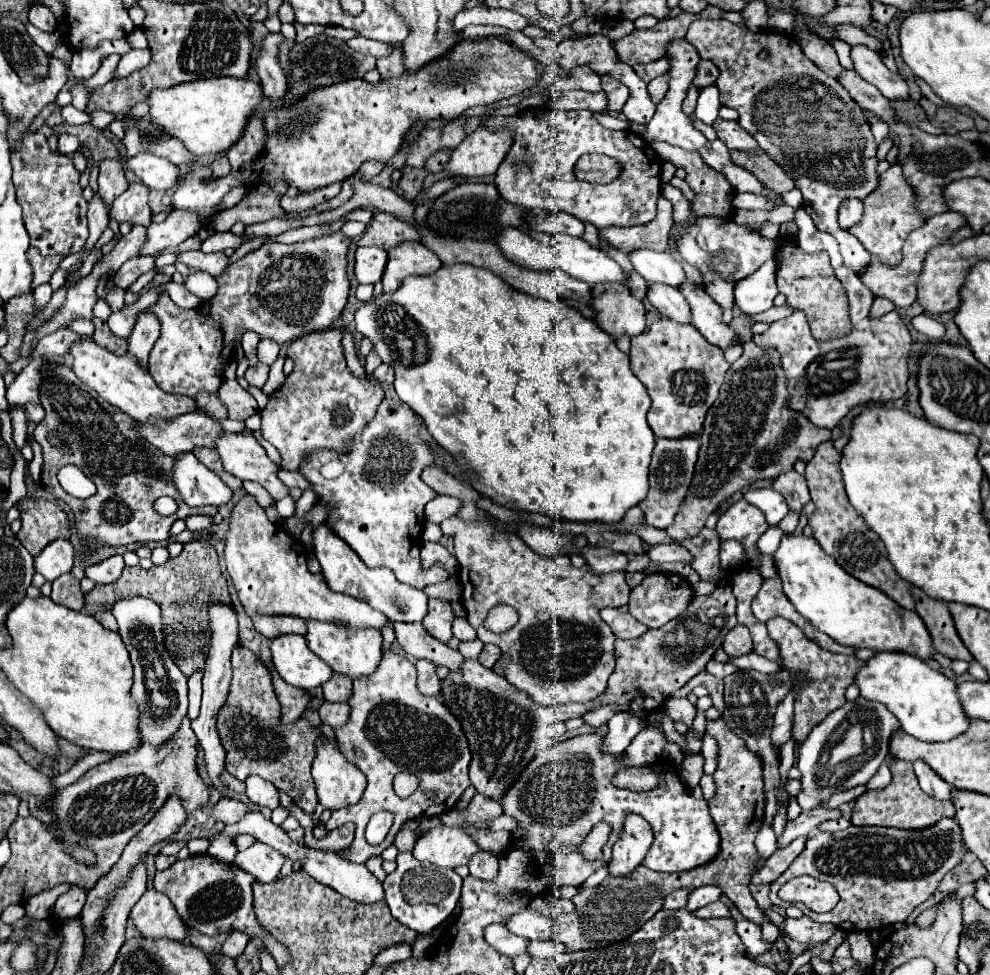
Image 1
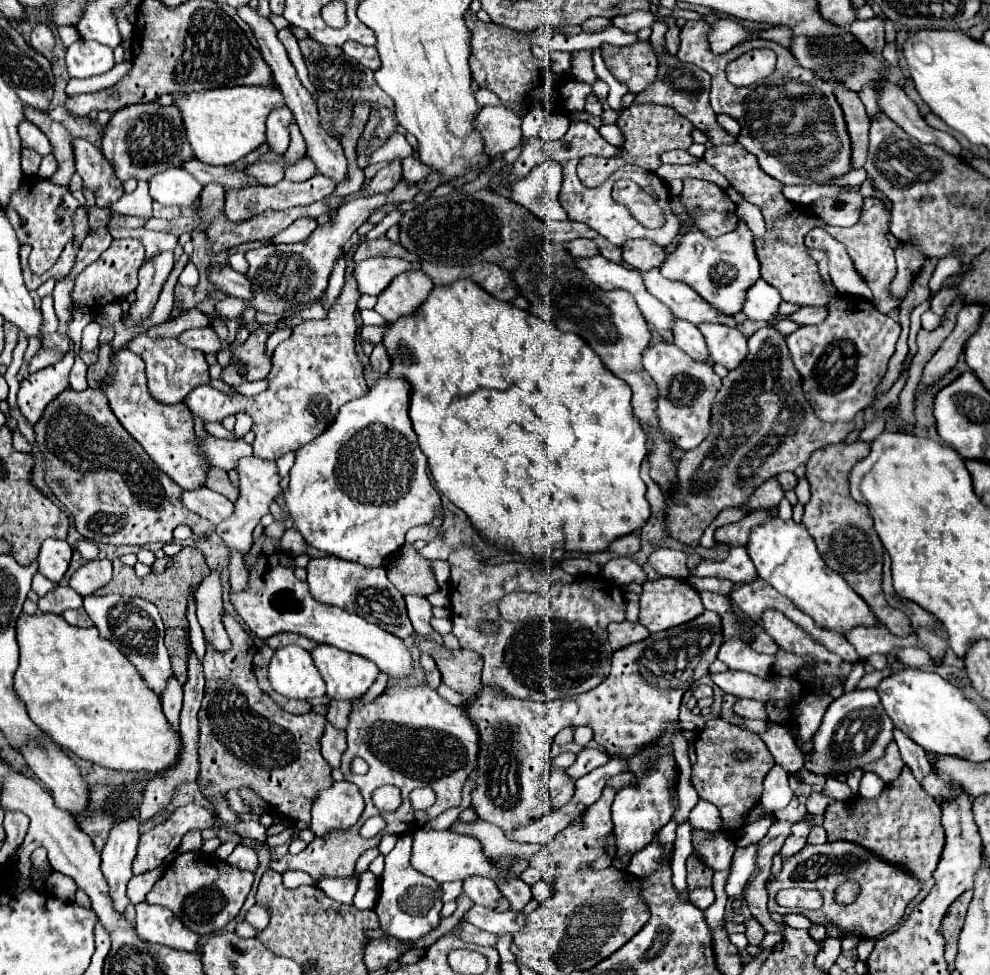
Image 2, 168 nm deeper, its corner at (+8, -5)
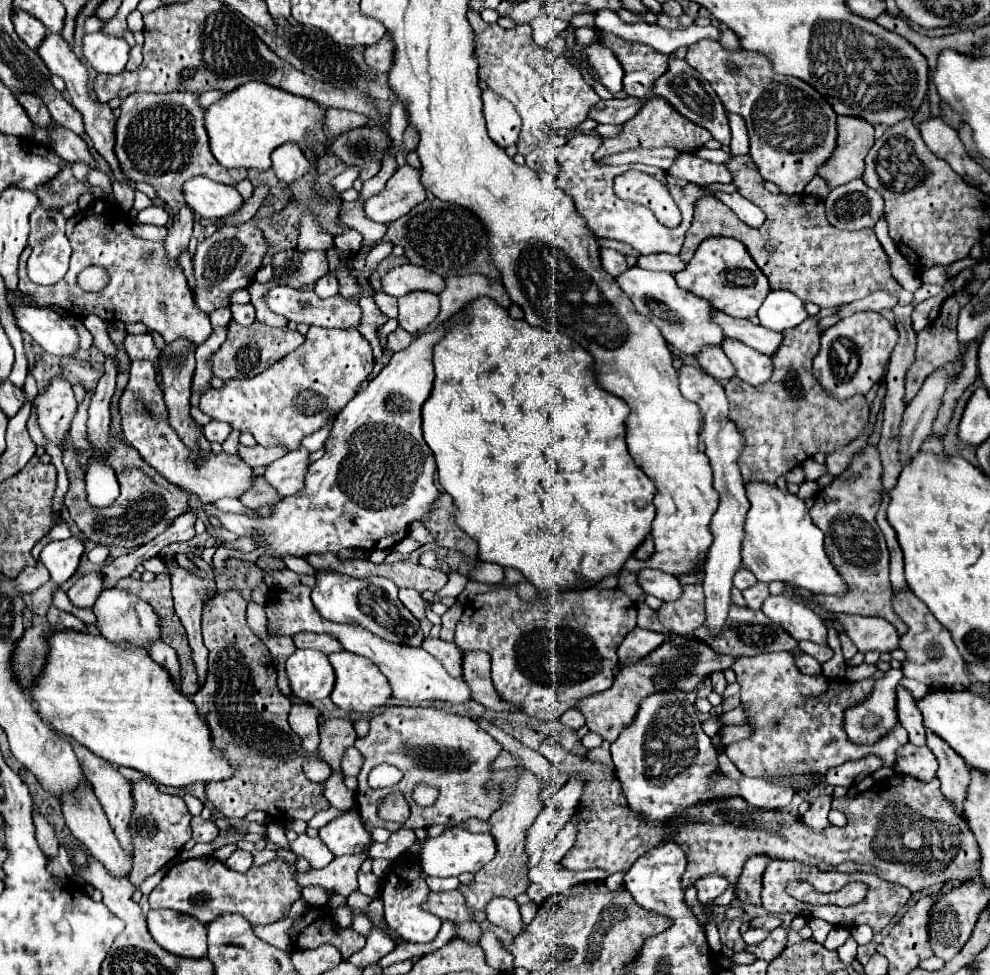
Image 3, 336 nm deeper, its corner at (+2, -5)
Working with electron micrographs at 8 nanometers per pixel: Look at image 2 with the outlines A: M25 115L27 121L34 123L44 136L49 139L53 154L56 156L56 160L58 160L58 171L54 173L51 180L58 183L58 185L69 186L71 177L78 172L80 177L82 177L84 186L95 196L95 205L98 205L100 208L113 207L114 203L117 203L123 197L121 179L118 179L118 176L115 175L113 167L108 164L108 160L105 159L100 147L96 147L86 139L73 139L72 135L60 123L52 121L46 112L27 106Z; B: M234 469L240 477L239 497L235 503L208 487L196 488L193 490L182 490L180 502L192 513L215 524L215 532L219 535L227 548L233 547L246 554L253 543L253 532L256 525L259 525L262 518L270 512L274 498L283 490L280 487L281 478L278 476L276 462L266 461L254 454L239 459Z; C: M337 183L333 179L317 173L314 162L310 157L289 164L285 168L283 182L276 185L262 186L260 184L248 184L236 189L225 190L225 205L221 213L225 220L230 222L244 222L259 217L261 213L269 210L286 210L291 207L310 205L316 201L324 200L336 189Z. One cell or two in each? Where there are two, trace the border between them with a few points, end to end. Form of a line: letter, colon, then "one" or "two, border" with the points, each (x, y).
A: two, border (73, 139), (71, 141), (72, 157), (76, 172)
B: two, border (233, 504), (231, 515), (221, 520), (215, 526)
C: two, border (316, 174), (306, 180), (283, 180)

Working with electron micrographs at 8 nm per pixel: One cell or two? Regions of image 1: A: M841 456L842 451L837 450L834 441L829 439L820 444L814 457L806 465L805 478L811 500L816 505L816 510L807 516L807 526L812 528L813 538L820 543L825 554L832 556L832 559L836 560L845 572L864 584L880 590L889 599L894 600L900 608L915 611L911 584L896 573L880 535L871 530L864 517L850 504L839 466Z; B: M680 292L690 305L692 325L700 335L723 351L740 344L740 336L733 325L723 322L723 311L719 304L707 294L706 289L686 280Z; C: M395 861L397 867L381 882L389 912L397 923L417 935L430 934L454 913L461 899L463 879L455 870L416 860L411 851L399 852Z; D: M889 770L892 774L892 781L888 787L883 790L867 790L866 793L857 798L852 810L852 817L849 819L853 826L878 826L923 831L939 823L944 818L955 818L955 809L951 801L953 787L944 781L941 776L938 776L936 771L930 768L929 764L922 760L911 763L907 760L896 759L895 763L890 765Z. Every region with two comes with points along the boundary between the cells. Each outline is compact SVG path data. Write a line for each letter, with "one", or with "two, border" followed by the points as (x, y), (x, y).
A: one
B: one
C: one
D: two, border (913, 763), (912, 770), (915, 773), (919, 787), (936, 799), (950, 800)

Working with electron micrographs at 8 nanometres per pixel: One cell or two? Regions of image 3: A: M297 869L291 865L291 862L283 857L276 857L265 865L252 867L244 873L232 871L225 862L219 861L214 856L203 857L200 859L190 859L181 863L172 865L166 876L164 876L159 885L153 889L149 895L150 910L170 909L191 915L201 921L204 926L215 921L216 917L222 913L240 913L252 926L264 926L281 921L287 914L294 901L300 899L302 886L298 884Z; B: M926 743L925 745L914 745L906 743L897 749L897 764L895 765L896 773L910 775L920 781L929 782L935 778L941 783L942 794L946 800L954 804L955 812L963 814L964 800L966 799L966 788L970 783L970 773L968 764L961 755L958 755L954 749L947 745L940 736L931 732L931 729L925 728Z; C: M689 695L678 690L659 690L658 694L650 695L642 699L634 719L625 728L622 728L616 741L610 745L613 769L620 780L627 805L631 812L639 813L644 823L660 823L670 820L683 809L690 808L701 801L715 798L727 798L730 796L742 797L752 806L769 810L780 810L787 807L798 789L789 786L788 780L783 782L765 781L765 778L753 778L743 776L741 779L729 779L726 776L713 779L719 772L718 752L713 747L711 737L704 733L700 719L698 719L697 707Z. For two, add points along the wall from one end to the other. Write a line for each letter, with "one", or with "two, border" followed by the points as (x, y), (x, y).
A: one
B: two, border (925, 743), (937, 761), (937, 777)
C: one

